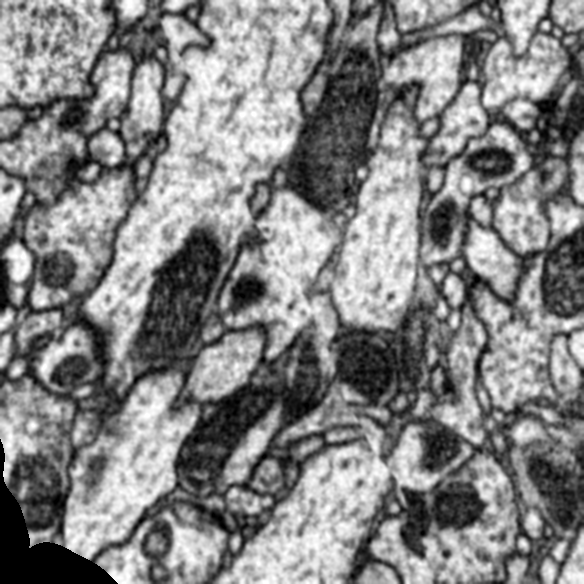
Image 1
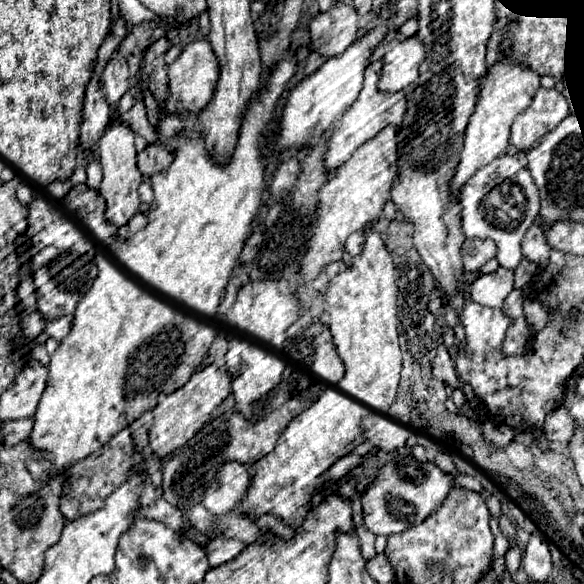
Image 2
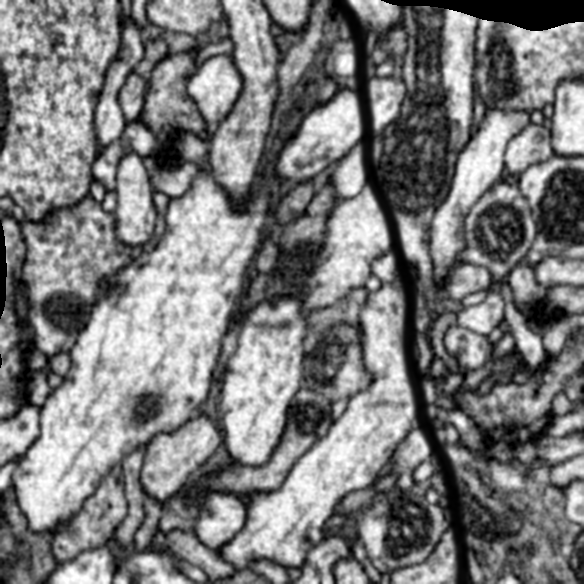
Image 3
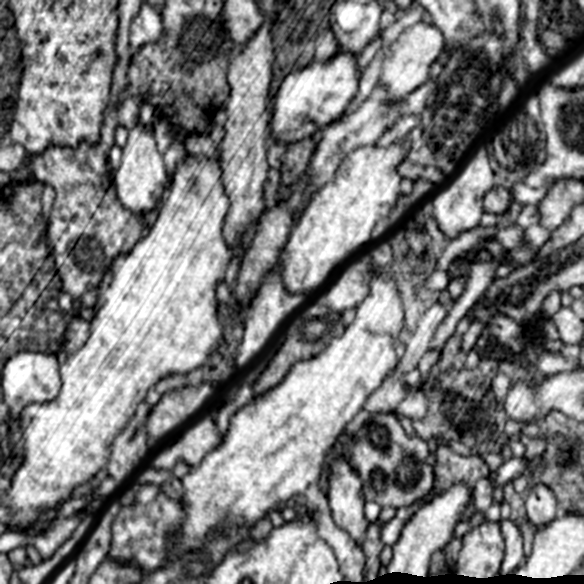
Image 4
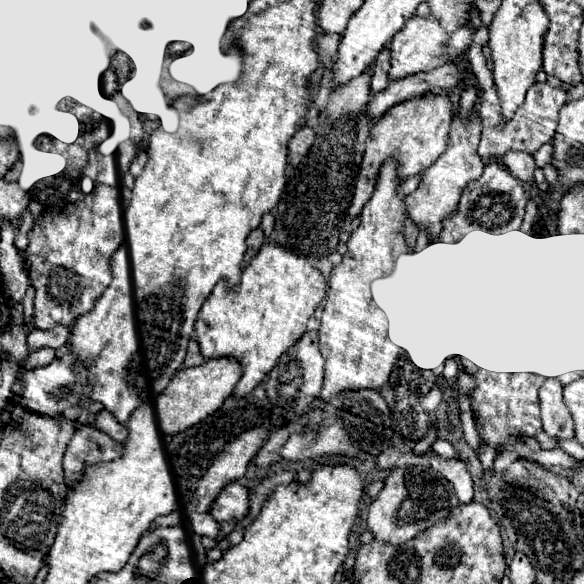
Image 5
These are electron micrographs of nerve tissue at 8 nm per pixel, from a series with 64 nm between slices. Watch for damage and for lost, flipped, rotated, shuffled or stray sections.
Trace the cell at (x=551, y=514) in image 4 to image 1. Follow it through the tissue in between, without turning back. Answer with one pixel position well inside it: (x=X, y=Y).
(x=534, y=525)

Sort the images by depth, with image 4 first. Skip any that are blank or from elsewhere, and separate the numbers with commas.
4, 3, 2, 5, 1

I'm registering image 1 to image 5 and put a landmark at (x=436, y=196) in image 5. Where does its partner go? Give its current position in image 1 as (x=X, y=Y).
(x=443, y=148)

